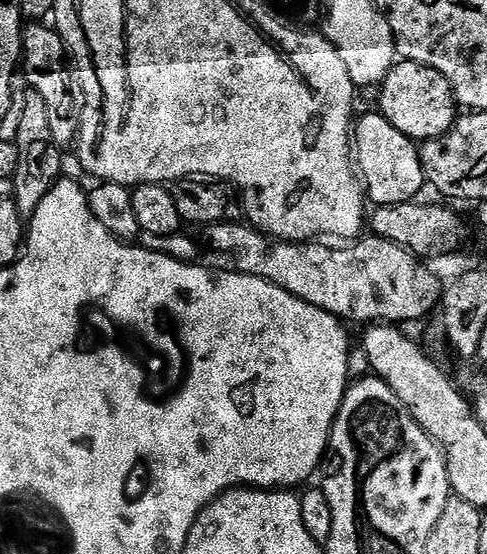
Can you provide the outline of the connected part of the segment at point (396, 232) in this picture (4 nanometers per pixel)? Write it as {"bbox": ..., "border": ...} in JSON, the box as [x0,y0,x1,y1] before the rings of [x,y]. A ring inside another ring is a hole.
{"bbox":[368,203,470,258],"border":[[[422,203],[384,204],[375,207],[368,220],[369,231],[388,242],[396,242],[396,246],[407,248],[419,258],[446,256],[449,252],[464,247],[470,236],[470,228],[466,225],[465,218],[454,209],[457,207],[447,206],[445,203]]]}

